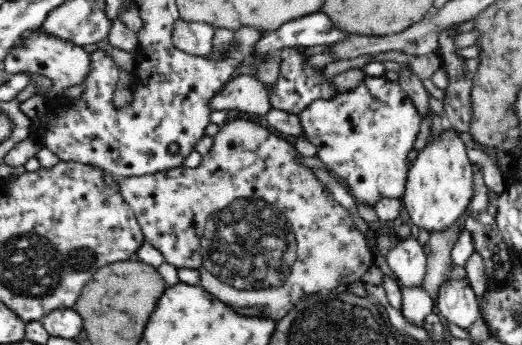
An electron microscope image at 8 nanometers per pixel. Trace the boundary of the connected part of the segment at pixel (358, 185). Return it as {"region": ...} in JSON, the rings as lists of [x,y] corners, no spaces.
{"region":[[[366,75],[355,89],[337,92],[332,100],[314,100],[297,116],[302,124],[300,141],[308,139],[317,148],[317,157],[322,160],[324,167],[344,180],[347,190],[360,204],[372,207],[372,204],[382,198],[398,199],[404,196],[406,176],[412,167],[408,154],[414,150],[423,118],[398,82],[389,80],[386,76]]]}

